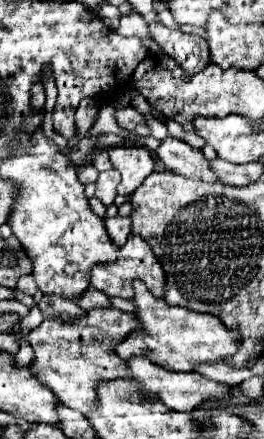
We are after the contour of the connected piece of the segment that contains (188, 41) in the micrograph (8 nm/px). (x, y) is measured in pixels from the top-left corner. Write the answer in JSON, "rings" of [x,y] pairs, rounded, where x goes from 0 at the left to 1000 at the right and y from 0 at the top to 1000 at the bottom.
{"rings":[[[614,50],[561,55],[576,87],[606,109],[674,141],[705,164],[735,169],[795,146],[788,137],[788,96],[742,77],[689,77],[682,68],[644,68]]]}

